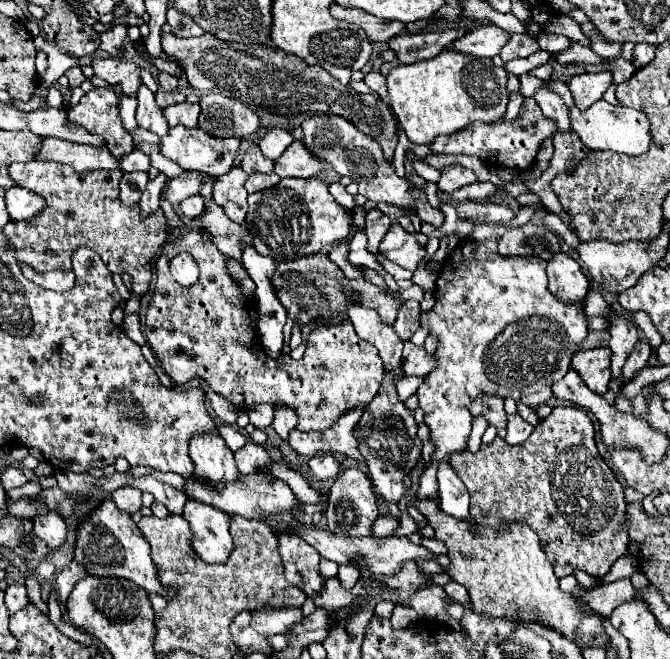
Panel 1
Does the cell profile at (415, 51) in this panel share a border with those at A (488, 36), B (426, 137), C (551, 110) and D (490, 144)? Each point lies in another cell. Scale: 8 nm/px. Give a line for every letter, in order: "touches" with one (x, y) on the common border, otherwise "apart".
A: touches (457, 39)
B: touches (424, 59)
C: apart
D: apart

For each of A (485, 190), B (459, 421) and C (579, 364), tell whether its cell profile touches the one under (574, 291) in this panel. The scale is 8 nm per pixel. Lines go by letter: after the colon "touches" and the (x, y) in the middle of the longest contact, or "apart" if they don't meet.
A: apart
B: touches (553, 294)
C: apart

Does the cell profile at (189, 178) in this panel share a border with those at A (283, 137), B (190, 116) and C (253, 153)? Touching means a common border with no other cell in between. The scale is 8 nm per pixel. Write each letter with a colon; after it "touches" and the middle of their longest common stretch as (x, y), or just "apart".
A: apart
B: apart
C: apart

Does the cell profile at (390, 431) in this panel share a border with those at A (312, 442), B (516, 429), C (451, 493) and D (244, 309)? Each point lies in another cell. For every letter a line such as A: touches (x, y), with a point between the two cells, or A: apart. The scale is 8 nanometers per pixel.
A: touches (357, 439)
B: apart
C: apart
D: touches (376, 393)

